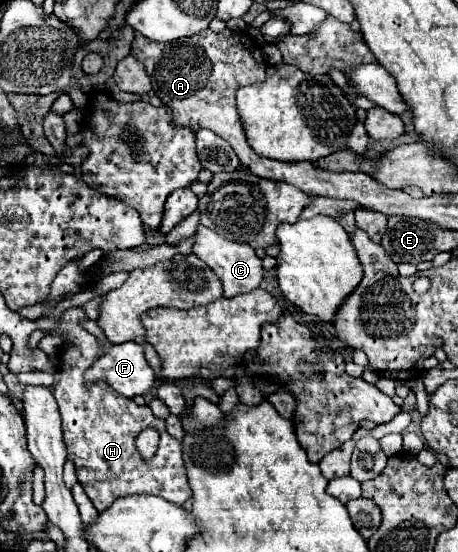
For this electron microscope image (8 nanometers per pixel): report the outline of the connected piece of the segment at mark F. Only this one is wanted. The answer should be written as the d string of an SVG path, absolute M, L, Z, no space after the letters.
M136 342L110 346L110 350L104 352L90 370L86 370L84 384L90 386L90 382L98 382L98 376L126 398L148 392L156 382L156 374L144 358L144 348Z

